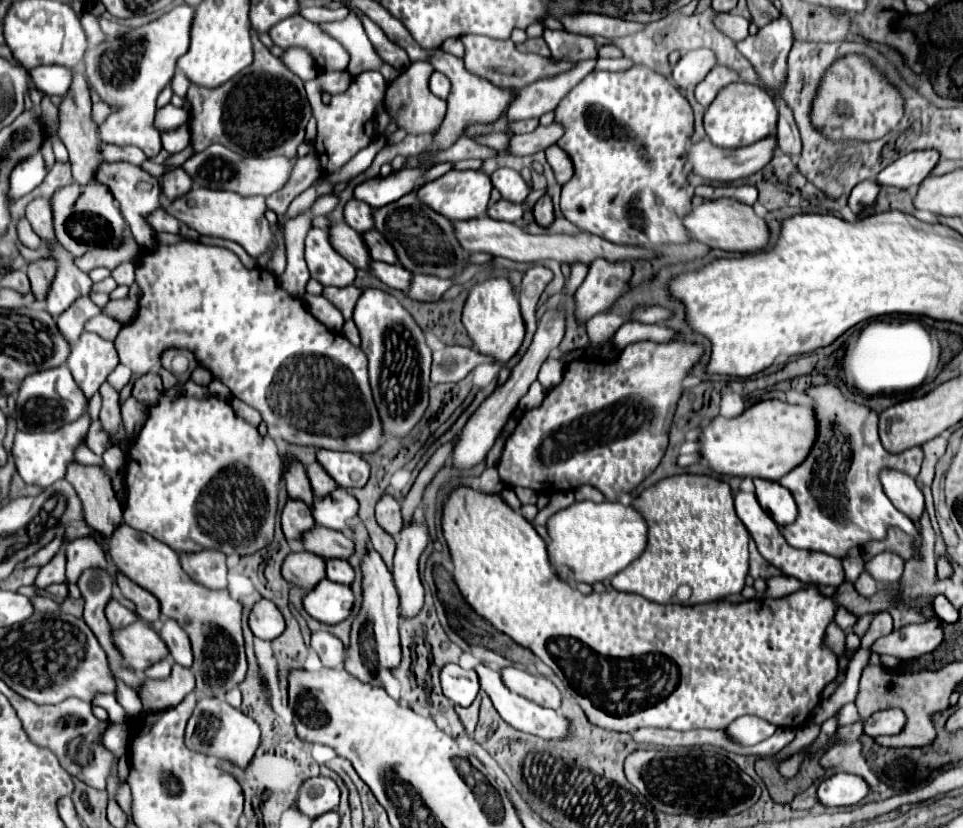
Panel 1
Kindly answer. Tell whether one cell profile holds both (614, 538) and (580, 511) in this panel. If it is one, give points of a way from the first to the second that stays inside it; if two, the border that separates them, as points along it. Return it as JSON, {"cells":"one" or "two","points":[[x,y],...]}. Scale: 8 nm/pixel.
{"cells":"one","points":[[613,534],[589,525]]}

